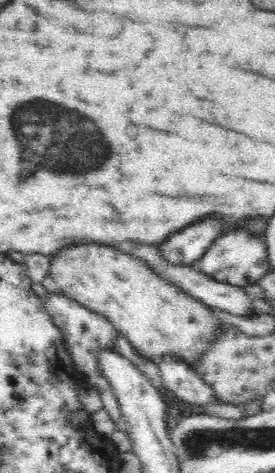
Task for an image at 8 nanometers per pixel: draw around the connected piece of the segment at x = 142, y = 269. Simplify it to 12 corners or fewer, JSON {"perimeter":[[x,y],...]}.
{"perimeter":[[60,247],[49,280],[133,348],[189,364],[220,322],[124,250]]}

